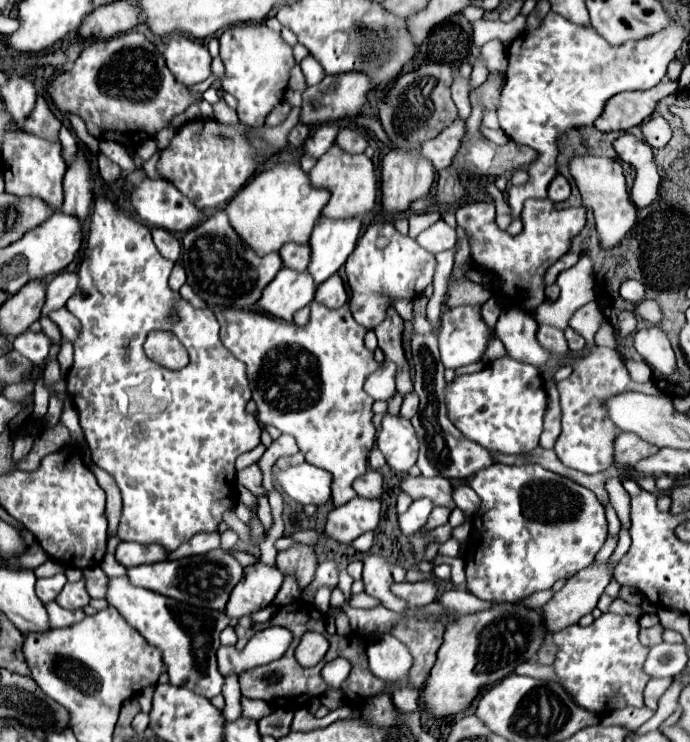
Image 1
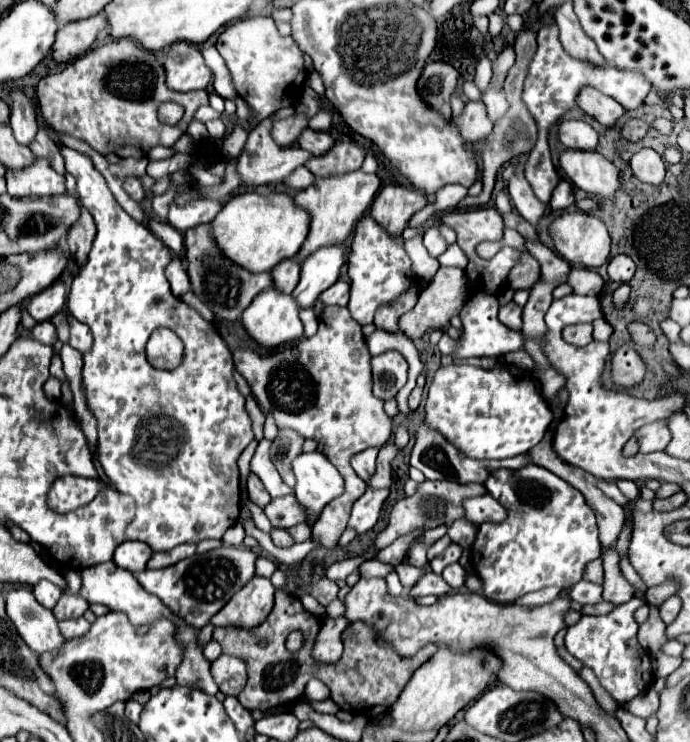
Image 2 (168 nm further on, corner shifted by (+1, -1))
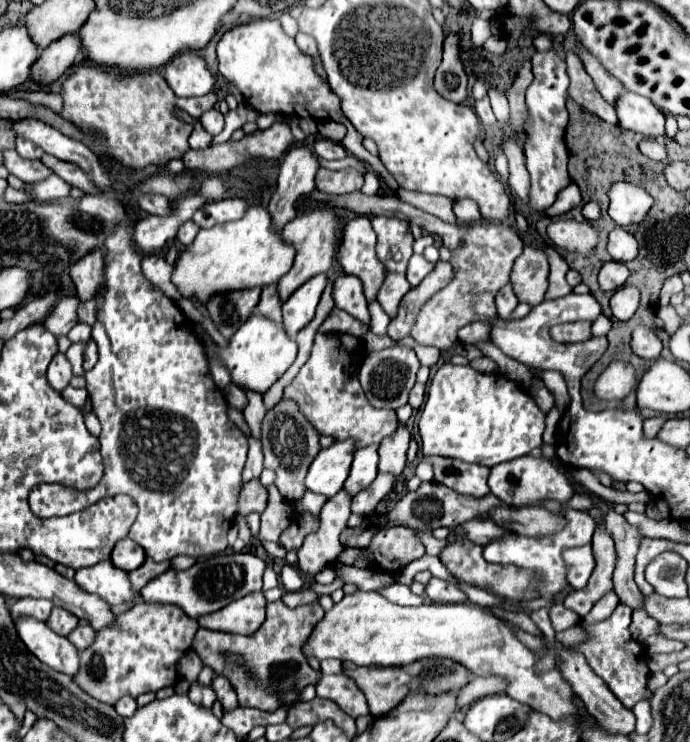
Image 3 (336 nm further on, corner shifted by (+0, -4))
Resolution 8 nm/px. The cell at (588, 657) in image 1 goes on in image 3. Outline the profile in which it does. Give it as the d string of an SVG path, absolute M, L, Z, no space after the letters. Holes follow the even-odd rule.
M618 604L608 620L588 626L586 632L592 638L574 648L586 656L594 674L598 674L608 684L608 688L616 694L616 698L626 708L634 708L634 704L638 704L640 700L652 698L652 692L648 688L648 674L650 674L648 664L646 664L648 656L646 652L642 652L642 646L630 638L630 632L628 632L630 616L632 616L632 608L628 608L626 604Z

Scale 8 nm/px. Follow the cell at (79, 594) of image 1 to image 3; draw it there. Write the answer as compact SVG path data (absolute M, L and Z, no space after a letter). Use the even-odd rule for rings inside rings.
M52 608L52 614L50 614L50 618L46 620L46 626L52 628L54 632L58 632L60 636L68 636L68 634L78 626L78 618L72 616L68 610Z

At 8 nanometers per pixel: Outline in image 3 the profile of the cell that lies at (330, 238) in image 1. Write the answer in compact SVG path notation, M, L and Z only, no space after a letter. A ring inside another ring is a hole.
M326 274L310 278L302 284L284 304L282 304L282 318L284 318L284 332L294 338L312 318L318 306L320 294L326 286Z

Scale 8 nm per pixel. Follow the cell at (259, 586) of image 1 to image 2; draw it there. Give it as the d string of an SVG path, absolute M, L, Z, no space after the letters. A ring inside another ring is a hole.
M255 575L231 601L211 619L215 627L255 627L263 623L273 607L275 587L271 579Z

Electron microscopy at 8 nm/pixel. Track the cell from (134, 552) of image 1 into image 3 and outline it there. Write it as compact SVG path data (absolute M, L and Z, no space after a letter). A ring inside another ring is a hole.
M124 538L114 546L110 560L116 568L120 568L124 572L132 572L144 564L146 554L144 554L144 548L140 548L134 540Z

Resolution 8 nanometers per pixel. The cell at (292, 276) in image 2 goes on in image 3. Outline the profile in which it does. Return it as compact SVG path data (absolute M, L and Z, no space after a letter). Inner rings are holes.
M270 284L270 286L264 286L262 288L262 294L260 294L260 302L256 306L256 312L276 324L282 322L282 302L278 300L276 296L276 284Z

